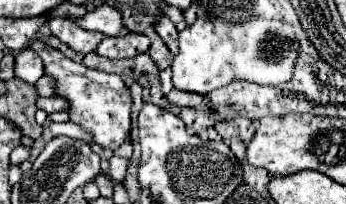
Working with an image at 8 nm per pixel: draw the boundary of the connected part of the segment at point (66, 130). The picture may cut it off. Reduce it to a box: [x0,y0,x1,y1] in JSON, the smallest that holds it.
[47,122,93,144]

